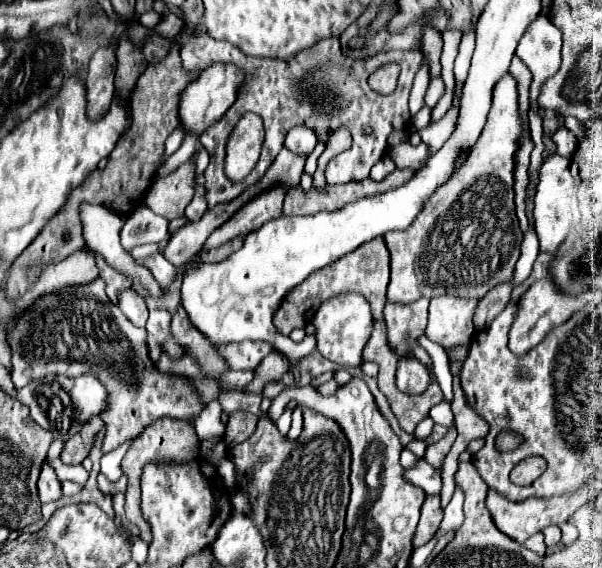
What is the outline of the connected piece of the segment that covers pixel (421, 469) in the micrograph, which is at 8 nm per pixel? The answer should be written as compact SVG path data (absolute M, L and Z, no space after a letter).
M425 460L419 462L415 468L405 470L407 472L407 480L419 488L425 490L425 494L429 496L439 496L441 488L443 488L443 478L441 478L441 470L435 470L435 466L427 464Z

